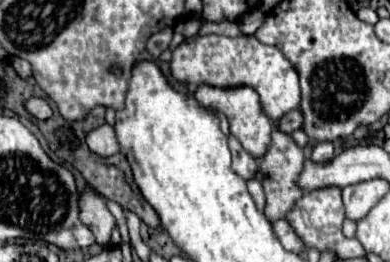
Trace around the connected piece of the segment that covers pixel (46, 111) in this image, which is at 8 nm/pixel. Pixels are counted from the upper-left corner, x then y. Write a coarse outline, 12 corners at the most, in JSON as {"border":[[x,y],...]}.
{"border":[[29,98],[29,114],[46,120],[53,114],[45,98]]}

